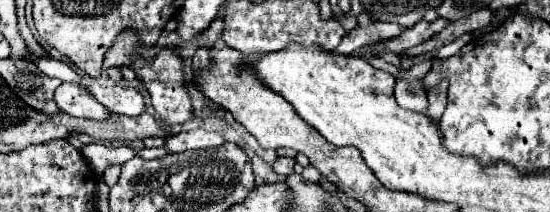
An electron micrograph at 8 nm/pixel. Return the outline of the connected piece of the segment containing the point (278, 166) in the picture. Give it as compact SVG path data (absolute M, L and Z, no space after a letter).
M278 157L274 163L274 171L288 177L294 173L294 165L296 165L296 161L292 157Z

